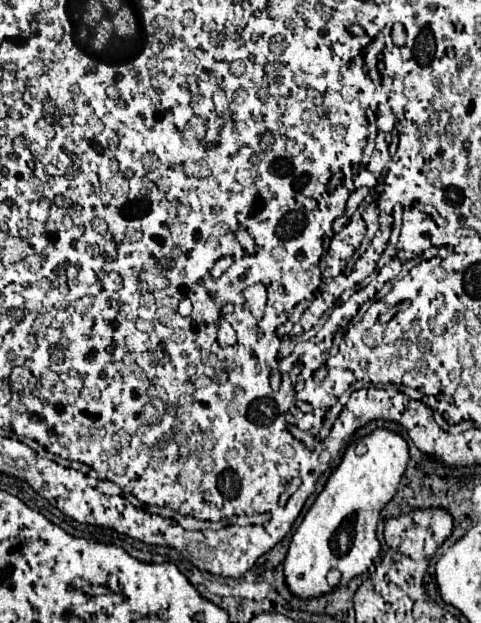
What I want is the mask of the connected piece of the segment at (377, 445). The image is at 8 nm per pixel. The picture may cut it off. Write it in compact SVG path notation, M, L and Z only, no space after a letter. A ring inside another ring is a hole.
M387 429L373 431L371 435L355 441L345 451L341 465L331 473L325 489L319 493L319 497L315 499L313 507L307 511L307 515L303 517L301 525L297 527L297 531L295 531L295 535L291 539L283 571L285 571L287 587L289 587L289 591L293 595L297 595L303 601L323 597L323 595L333 591L333 587L327 585L327 573L331 569L337 569L341 573L339 587L343 587L353 577L365 573L373 565L373 561L377 559L379 549L381 549L381 545L377 541L377 535L375 535L375 529L377 529L377 523L379 523L379 513L391 501L391 497L395 495L399 479L405 473L407 461L409 461L409 449L407 449L405 439L399 433L391 433ZM357 443L363 443L365 447L369 447L365 455L357 455L355 453L355 445Z

